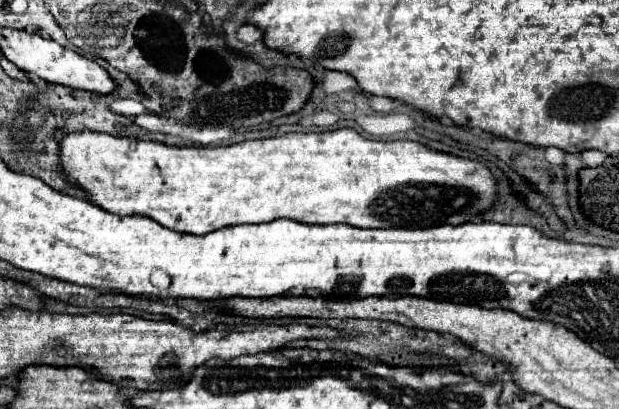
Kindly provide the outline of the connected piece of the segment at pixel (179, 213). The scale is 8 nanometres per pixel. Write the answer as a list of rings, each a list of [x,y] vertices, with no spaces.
[[[335,129],[335,131],[325,131],[325,133],[287,133],[281,137],[273,139],[261,139],[261,141],[245,141],[229,147],[173,147],[149,139],[139,139],[139,137],[113,137],[107,133],[95,133],[95,131],[77,131],[69,133],[61,139],[59,143],[59,157],[61,157],[61,169],[63,175],[69,183],[77,185],[87,193],[87,199],[117,215],[145,215],[155,219],[167,229],[179,231],[179,233],[191,233],[191,235],[203,235],[217,231],[221,227],[229,225],[243,225],[243,223],[267,223],[275,219],[291,219],[307,225],[331,225],[331,223],[347,223],[351,227],[361,227],[361,229],[387,229],[387,227],[435,227],[441,223],[479,223],[481,213],[489,209],[495,203],[495,179],[487,171],[487,167],[479,161],[471,159],[459,159],[453,155],[437,153],[427,149],[421,143],[415,141],[375,141],[375,139],[365,139],[359,135],[355,129]]]

